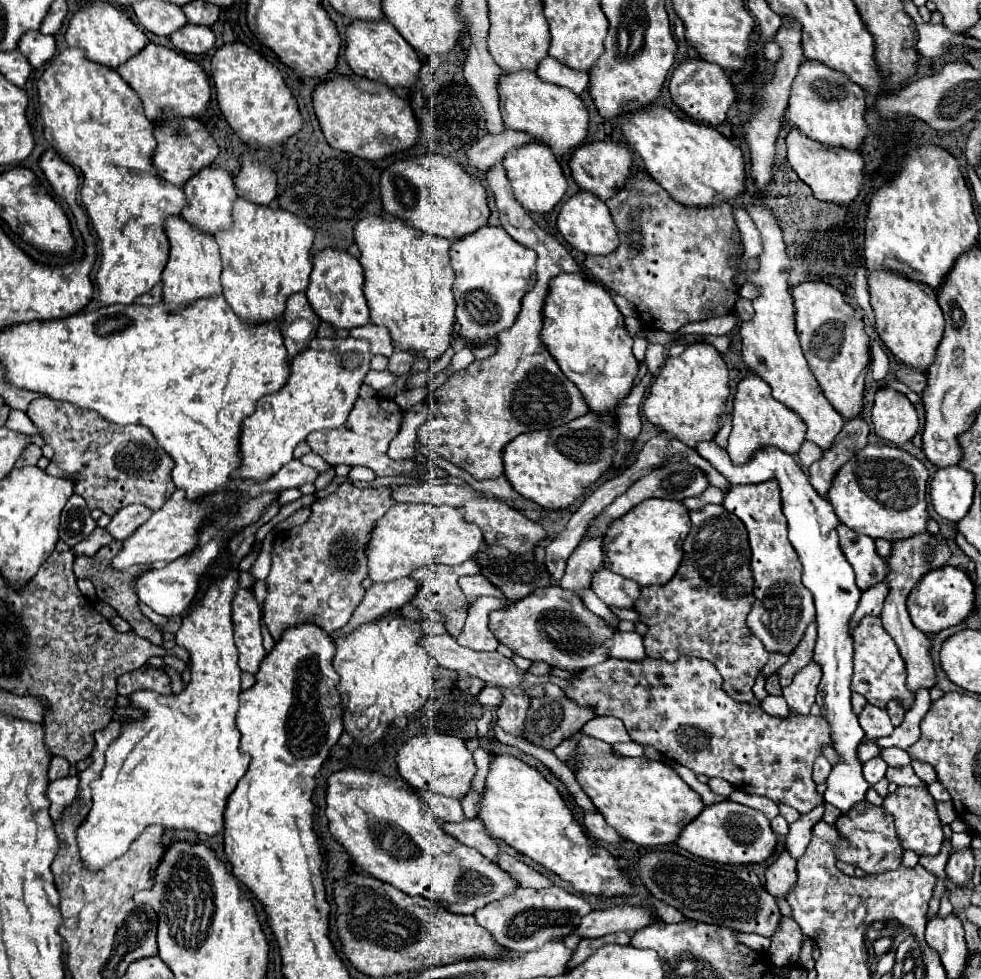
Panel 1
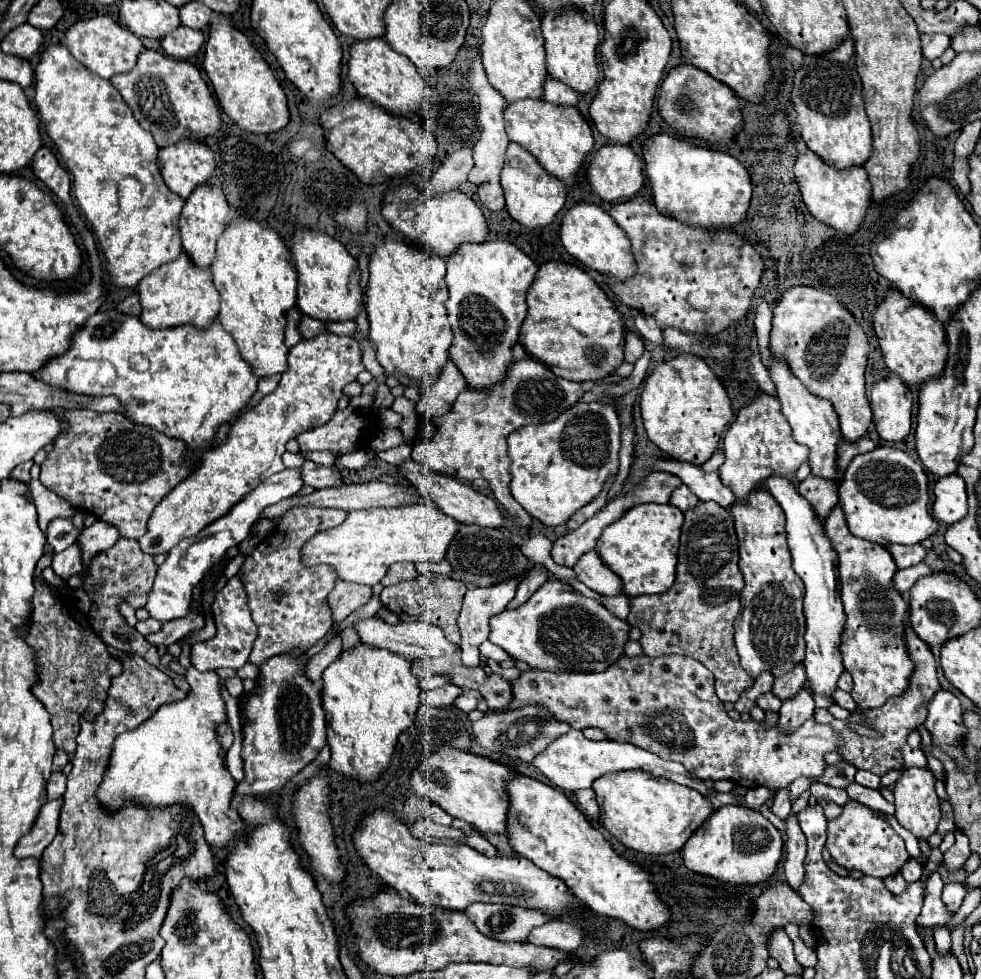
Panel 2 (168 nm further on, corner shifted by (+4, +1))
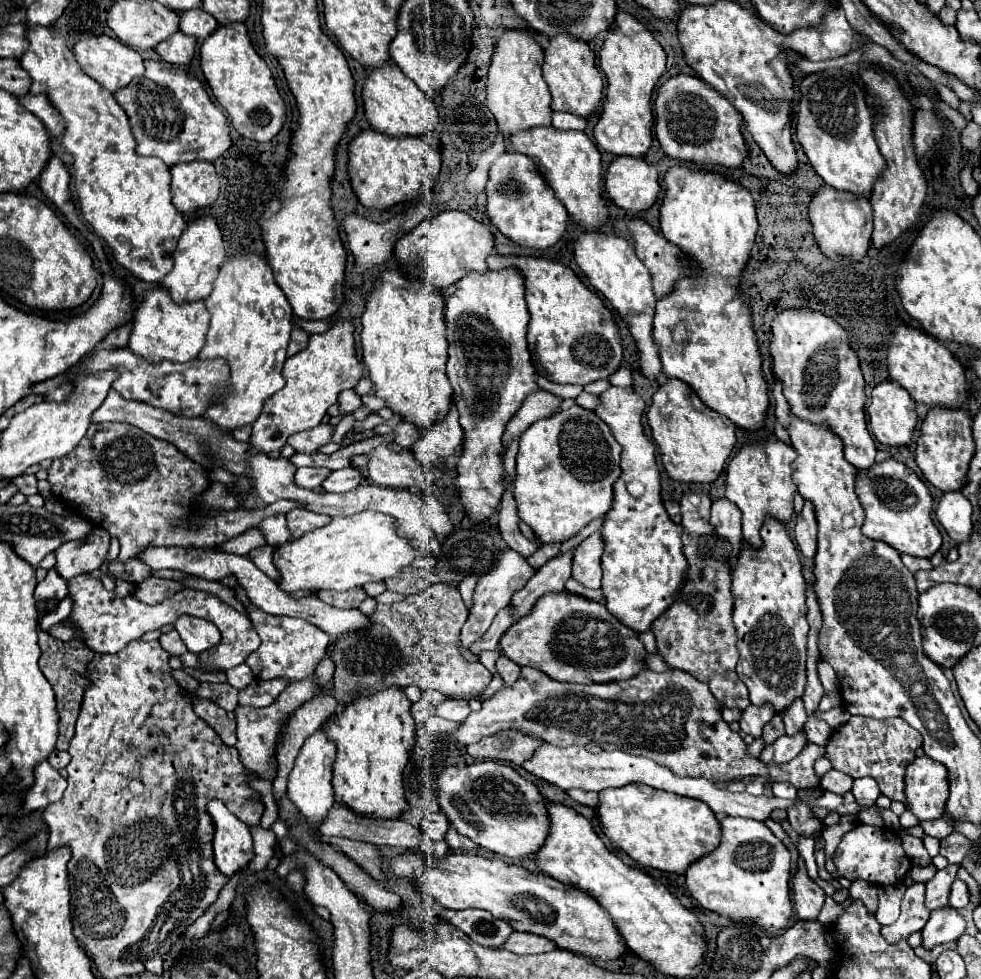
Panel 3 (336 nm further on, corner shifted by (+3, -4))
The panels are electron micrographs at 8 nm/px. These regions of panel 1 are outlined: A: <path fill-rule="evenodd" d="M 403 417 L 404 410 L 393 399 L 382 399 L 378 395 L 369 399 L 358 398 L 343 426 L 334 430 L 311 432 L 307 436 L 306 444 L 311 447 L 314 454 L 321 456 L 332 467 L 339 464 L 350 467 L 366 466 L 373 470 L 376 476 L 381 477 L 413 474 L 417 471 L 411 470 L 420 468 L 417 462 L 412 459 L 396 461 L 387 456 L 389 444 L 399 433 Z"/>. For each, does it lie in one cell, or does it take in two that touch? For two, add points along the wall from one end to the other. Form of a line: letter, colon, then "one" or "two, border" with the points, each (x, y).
A: one

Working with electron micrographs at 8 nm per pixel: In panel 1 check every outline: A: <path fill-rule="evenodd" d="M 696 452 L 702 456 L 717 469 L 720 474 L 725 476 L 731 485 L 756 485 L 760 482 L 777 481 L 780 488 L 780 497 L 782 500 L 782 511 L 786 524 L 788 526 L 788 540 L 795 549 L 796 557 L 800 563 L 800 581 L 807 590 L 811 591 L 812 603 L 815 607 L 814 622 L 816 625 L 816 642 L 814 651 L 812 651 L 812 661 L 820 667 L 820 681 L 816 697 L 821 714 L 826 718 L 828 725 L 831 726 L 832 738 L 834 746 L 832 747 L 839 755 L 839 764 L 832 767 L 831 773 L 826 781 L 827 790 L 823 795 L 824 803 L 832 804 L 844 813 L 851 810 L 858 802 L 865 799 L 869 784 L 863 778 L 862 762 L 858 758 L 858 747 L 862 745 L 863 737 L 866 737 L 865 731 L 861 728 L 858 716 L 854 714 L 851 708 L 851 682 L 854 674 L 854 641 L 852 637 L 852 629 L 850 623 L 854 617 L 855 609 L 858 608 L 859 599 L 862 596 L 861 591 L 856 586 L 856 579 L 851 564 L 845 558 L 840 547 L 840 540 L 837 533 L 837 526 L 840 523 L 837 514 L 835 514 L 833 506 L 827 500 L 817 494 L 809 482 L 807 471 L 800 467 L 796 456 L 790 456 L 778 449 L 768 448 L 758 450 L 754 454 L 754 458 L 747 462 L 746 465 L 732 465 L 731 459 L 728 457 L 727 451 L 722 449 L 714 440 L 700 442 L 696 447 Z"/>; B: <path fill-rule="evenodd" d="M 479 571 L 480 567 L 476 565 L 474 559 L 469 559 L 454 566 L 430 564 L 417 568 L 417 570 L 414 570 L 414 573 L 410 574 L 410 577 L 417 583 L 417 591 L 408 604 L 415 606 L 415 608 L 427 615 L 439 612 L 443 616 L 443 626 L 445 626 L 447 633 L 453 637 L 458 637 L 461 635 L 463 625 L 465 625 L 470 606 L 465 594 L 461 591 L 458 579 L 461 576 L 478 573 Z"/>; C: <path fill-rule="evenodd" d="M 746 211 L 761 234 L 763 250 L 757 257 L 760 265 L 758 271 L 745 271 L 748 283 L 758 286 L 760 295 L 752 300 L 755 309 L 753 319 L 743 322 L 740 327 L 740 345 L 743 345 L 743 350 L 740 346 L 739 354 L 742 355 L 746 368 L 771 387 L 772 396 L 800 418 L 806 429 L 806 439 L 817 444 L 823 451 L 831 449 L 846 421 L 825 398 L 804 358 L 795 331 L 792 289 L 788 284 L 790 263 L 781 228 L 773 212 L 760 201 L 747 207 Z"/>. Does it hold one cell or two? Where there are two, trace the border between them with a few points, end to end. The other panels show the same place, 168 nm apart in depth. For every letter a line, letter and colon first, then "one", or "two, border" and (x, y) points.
A: one
B: one
C: one

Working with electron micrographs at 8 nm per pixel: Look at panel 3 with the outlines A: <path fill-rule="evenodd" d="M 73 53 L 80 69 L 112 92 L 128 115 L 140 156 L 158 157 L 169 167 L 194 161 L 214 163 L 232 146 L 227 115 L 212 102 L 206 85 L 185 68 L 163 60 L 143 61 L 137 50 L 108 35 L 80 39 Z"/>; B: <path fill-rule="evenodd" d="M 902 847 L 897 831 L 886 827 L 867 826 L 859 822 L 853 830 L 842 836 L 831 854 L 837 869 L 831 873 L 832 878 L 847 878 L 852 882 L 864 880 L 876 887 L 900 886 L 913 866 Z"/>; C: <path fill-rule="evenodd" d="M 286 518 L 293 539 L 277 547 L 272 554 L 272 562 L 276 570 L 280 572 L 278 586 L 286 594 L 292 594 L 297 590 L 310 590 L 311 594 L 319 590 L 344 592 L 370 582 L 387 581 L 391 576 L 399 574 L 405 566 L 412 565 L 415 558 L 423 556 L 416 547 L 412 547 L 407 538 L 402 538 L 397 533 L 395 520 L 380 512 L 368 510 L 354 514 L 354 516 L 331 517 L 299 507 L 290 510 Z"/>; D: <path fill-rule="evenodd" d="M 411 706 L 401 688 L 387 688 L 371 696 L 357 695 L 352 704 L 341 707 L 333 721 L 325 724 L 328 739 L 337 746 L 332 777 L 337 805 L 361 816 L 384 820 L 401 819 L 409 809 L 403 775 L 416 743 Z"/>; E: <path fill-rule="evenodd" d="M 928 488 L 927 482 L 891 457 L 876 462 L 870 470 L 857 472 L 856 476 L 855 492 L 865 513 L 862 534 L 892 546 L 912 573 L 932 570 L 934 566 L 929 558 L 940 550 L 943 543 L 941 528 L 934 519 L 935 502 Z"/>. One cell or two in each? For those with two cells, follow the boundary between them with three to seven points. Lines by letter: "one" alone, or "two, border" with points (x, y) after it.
A: two, border (145, 61), (143, 73), (134, 77), (126, 85), (113, 93)
B: one
C: two, border (332, 517), (325, 524), (310, 529), (292, 540)
D: one
E: two, border (901, 555), (906, 553), (928, 558)

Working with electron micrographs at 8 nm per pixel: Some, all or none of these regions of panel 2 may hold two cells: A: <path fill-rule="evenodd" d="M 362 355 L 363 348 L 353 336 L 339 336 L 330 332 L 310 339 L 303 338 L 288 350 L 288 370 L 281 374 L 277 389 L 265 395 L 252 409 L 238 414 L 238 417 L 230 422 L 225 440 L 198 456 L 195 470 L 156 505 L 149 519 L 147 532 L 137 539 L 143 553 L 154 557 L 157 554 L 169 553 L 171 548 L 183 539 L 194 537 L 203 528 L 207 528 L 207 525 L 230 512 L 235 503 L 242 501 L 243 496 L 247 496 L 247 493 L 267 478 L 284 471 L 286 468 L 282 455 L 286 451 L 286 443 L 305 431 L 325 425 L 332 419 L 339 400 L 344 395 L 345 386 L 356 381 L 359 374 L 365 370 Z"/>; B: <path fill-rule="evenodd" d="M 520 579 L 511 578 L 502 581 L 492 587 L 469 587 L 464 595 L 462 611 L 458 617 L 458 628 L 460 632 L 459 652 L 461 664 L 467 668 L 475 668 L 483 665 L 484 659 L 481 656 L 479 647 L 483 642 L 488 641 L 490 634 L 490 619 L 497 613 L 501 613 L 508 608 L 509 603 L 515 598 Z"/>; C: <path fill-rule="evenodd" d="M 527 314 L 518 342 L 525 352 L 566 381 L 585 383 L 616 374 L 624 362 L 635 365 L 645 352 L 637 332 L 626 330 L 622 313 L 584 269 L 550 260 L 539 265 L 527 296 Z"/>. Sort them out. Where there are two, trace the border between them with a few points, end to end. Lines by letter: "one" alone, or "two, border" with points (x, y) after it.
A: one
B: one
C: two, border (626, 330), (622, 338), (622, 357), (624, 361)

